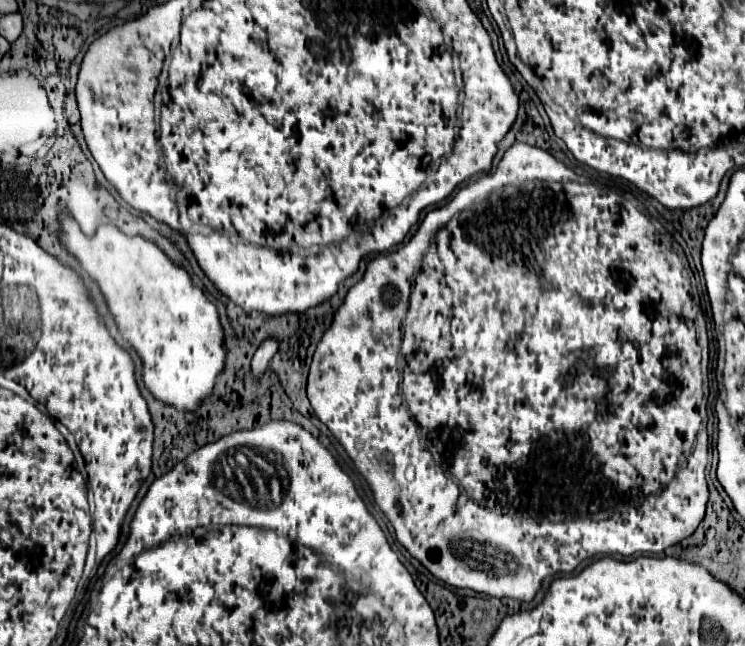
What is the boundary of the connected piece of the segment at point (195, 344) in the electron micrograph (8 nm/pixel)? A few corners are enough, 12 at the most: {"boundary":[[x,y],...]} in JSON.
{"boundary":[[60,239],[100,283],[156,399],[194,411],[224,367],[215,305],[154,243]]}

